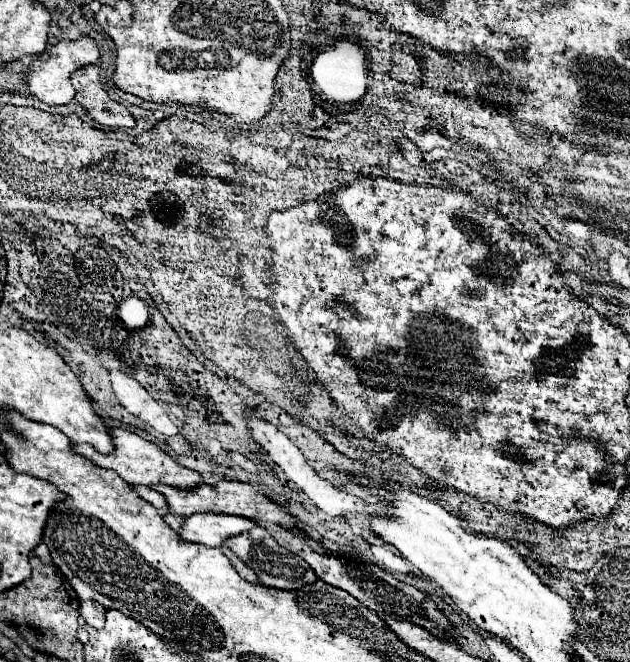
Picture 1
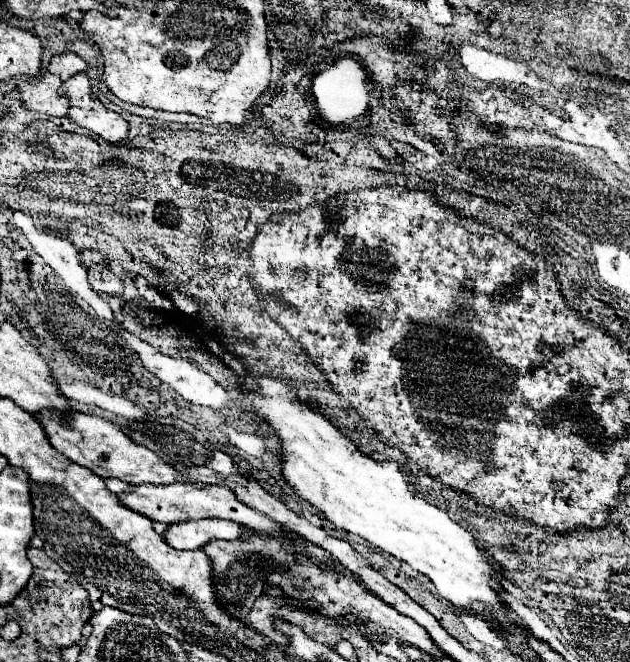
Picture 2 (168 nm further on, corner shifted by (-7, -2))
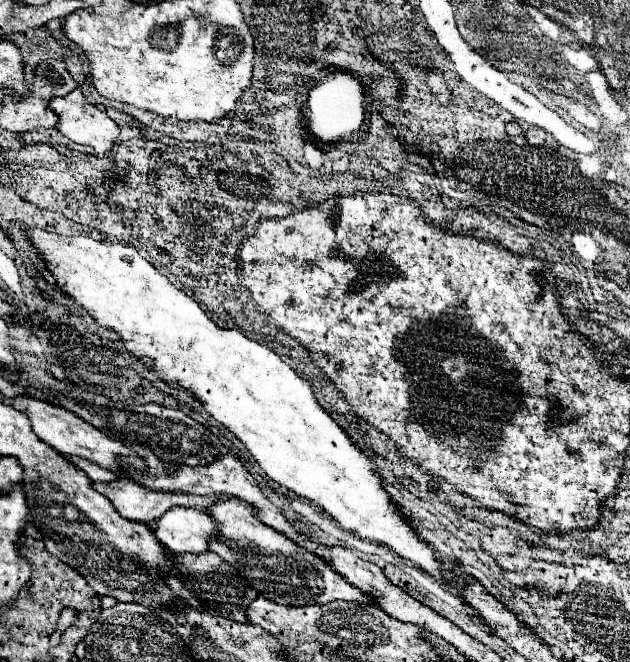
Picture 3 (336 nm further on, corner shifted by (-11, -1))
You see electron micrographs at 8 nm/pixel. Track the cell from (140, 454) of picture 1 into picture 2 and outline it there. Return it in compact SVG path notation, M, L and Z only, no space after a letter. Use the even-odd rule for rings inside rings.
M42 413L36 415L38 421L42 421L44 431L52 443L52 447L66 455L68 459L76 461L78 465L88 467L96 475L108 479L118 477L126 483L140 485L140 483L152 483L152 485L170 485L180 479L180 473L174 471L172 465L164 463L154 451L150 451L144 445L138 445L132 441L130 435L120 431L112 421L102 417L92 417L84 413L72 413L68 419L60 419L60 415L54 413Z

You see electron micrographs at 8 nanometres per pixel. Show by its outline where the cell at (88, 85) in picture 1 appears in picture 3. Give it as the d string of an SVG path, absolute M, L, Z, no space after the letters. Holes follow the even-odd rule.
M76 88L68 96L52 98L48 110L58 114L56 130L68 140L92 146L96 152L108 152L120 134L120 128L96 106L86 104L82 92Z

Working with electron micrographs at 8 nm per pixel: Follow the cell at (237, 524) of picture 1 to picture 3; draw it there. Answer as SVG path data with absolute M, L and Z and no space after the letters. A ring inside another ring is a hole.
M172 508L156 520L156 538L170 552L202 554L208 550L208 538L216 532L216 522L194 508Z

